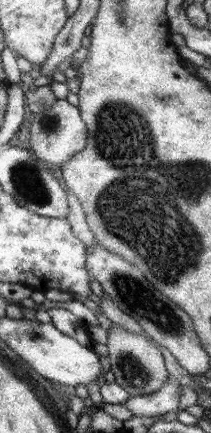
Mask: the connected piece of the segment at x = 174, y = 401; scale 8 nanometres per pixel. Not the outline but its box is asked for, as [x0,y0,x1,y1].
[123,379,179,416]

